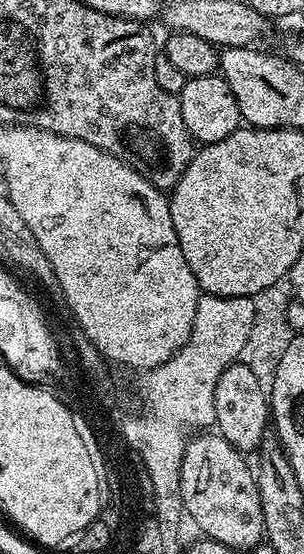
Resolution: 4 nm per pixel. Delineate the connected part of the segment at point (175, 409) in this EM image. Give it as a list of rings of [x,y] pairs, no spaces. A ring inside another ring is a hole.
[[[200,295],[189,342],[185,342],[171,360],[152,368],[154,375],[148,381],[151,412],[167,420],[167,430],[183,430],[190,437],[214,425],[213,390],[217,388],[217,378],[221,378],[223,371],[240,359],[242,346],[253,324],[252,297]]]

